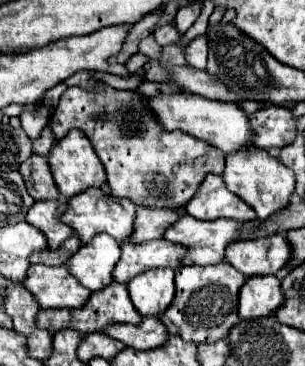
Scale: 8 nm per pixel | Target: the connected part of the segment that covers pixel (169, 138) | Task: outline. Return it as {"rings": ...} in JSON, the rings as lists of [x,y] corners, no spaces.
{"rings":[[[106,83],[96,85],[92,91],[68,87],[50,119],[50,129],[54,133],[54,141],[60,141],[68,129],[84,131],[106,169],[112,195],[128,197],[136,201],[136,205],[186,205],[206,173],[220,175],[224,171],[226,159],[216,147],[204,145],[204,141],[178,129],[164,131],[148,105],[148,97],[136,91],[112,89]]]}

